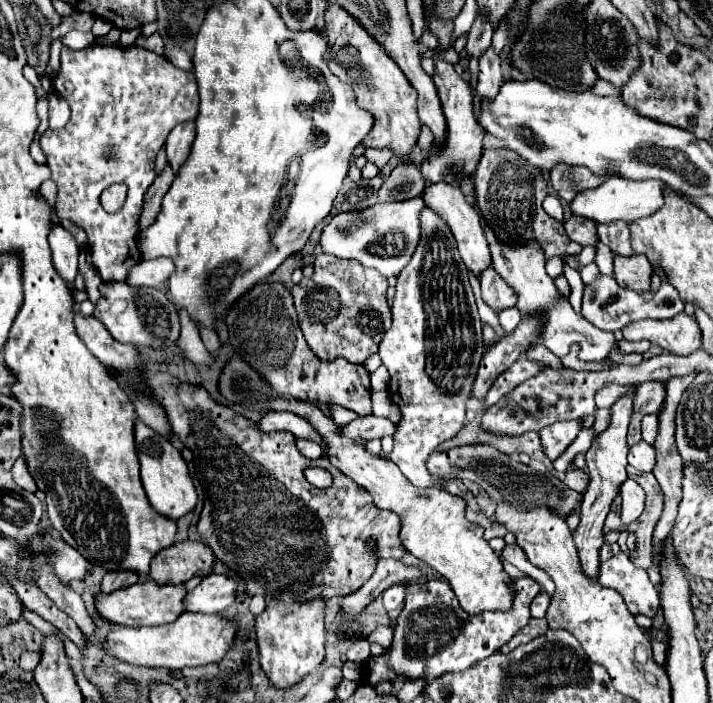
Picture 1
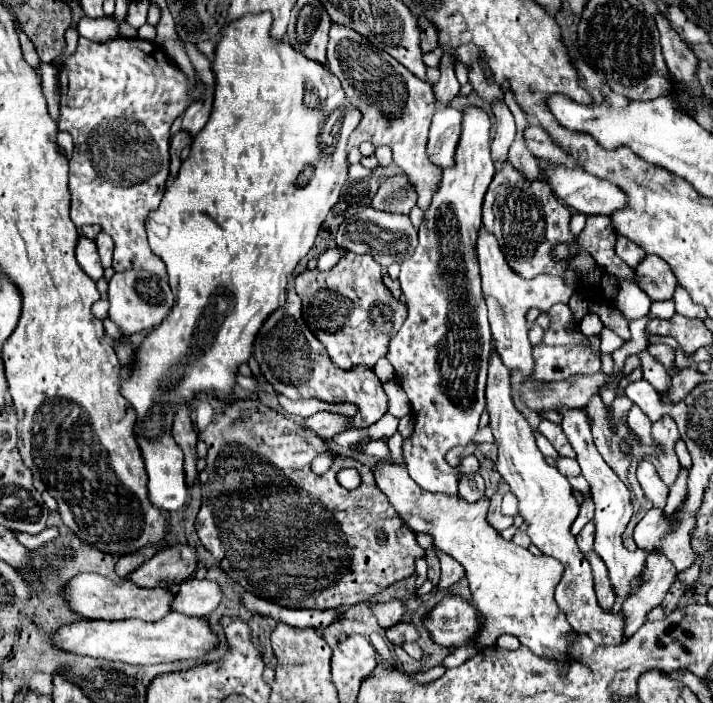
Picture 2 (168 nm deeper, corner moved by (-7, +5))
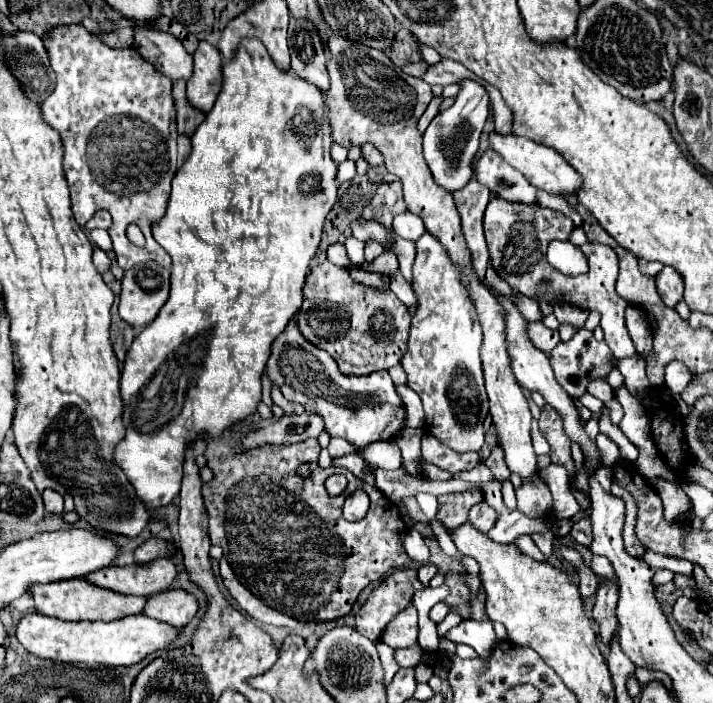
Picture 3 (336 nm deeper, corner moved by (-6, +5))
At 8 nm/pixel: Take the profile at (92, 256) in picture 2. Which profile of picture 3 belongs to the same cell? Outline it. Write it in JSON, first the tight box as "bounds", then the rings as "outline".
{"bounds":[94,248,110,274],"outline":[[[94,248],[94,266],[96,266],[96,270],[98,270],[100,274],[110,268],[110,258],[108,258],[106,252],[100,250],[100,248]]]}

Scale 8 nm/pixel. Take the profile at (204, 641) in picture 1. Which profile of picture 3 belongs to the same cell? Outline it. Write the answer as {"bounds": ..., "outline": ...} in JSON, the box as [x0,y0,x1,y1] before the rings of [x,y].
{"bounds":[16,612,180,666],"outline":[[[38,612],[26,614],[16,624],[18,642],[34,656],[60,662],[84,662],[84,664],[110,664],[110,666],[132,666],[138,664],[146,654],[168,646],[176,640],[180,628],[168,626],[144,614],[112,620],[112,622],[64,622]]]}

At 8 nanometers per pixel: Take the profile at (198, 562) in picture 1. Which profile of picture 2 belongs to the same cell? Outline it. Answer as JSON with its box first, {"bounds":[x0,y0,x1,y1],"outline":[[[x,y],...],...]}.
{"bounds":[127,544,199,588],"outline":[[[189,544],[161,548],[151,560],[127,576],[141,588],[177,586],[199,568],[199,554]]]}

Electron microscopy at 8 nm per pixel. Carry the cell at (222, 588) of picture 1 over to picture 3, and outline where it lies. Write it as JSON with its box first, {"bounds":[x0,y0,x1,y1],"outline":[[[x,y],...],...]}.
{"bounds":[144,588,198,626],"outline":[[[170,588],[148,598],[144,614],[170,626],[186,626],[198,612],[198,600],[182,588]]]}

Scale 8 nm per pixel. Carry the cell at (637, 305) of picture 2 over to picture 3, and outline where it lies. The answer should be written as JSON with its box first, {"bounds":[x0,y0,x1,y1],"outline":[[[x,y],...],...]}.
{"bounds":[666,362,692,394],"outline":[[[672,362],[666,366],[666,386],[670,388],[672,394],[682,394],[686,384],[690,382],[692,374],[682,362]]]}

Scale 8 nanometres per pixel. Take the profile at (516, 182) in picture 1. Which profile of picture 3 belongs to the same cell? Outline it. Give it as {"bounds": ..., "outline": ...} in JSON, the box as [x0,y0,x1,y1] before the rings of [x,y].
{"bounds":[484,194,634,360],"outline":[[[492,194],[490,204],[484,214],[484,234],[490,250],[490,262],[494,270],[504,278],[514,290],[526,294],[528,298],[534,298],[536,302],[568,302],[572,306],[580,306],[586,310],[598,310],[602,314],[602,330],[604,340],[610,346],[612,354],[622,360],[628,356],[634,356],[634,344],[624,324],[624,312],[628,308],[628,302],[620,298],[614,290],[616,278],[618,278],[618,258],[616,252],[610,246],[604,244],[584,244],[580,250],[584,252],[588,260],[588,272],[584,276],[572,278],[564,276],[556,268],[550,268],[546,260],[546,248],[552,240],[570,240],[570,234],[574,230],[574,222],[568,220],[562,212],[542,208],[542,206],[522,206],[506,202]]]}

